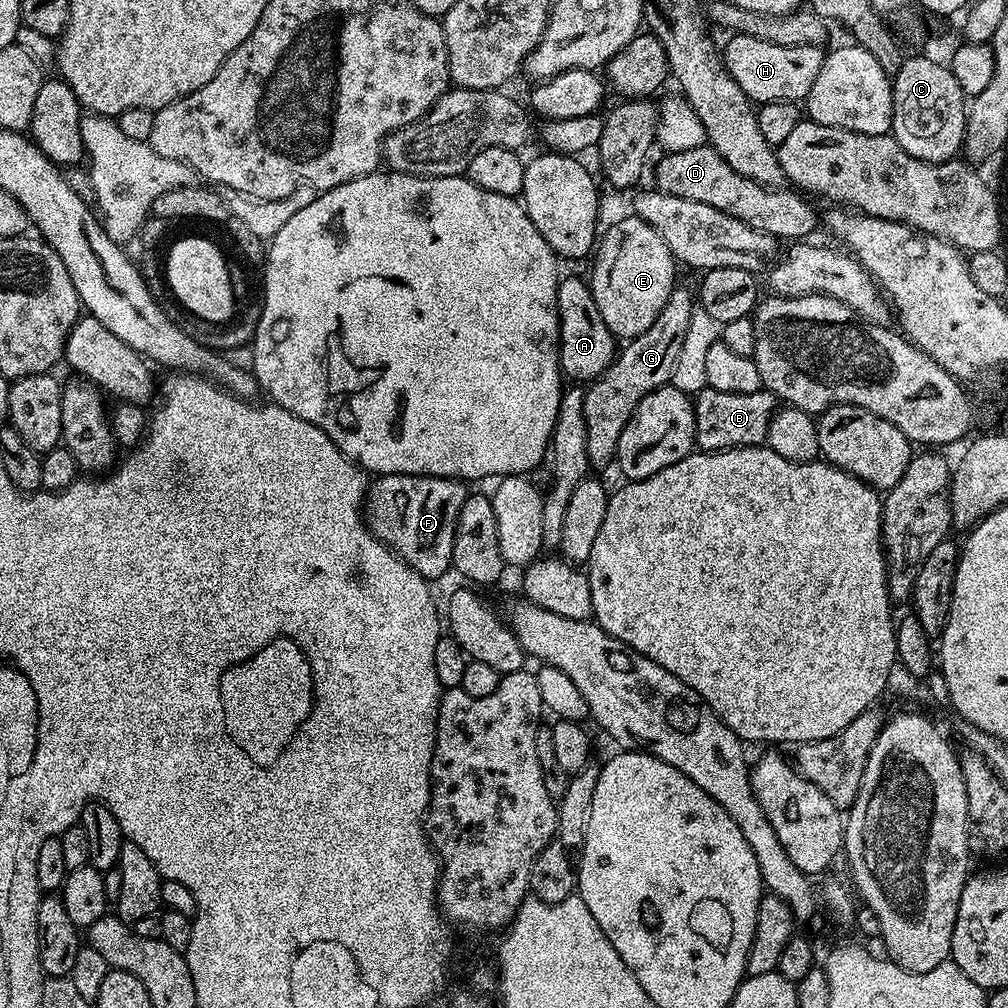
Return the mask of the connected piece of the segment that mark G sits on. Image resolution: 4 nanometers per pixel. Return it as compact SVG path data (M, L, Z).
M683 286L672 289L662 314L654 318L646 334L638 334L617 351L612 365L587 385L584 393L586 420L586 454L593 469L611 465L616 458L618 438L626 430L626 422L638 410L638 402L655 388L665 387L674 374L674 366L680 361L680 351L686 342L686 334L694 323L694 292Z

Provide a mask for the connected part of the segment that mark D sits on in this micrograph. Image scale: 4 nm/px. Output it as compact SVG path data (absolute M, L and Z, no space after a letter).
M711 146L694 150L664 152L661 157L661 160L656 164L655 187L659 191L674 194L678 198L690 198L690 202L706 202L706 206L714 206L714 210L722 210L726 214L746 222L746 226L750 226L762 234L776 237L780 242L784 242L784 240L788 240L787 242L803 241L805 238L811 237L808 235L816 228L816 212L804 201L807 199L799 191L789 190L784 186L759 184L738 174L738 170L734 170L734 166L730 166L730 162L726 162L722 158L722 154L718 154Z

